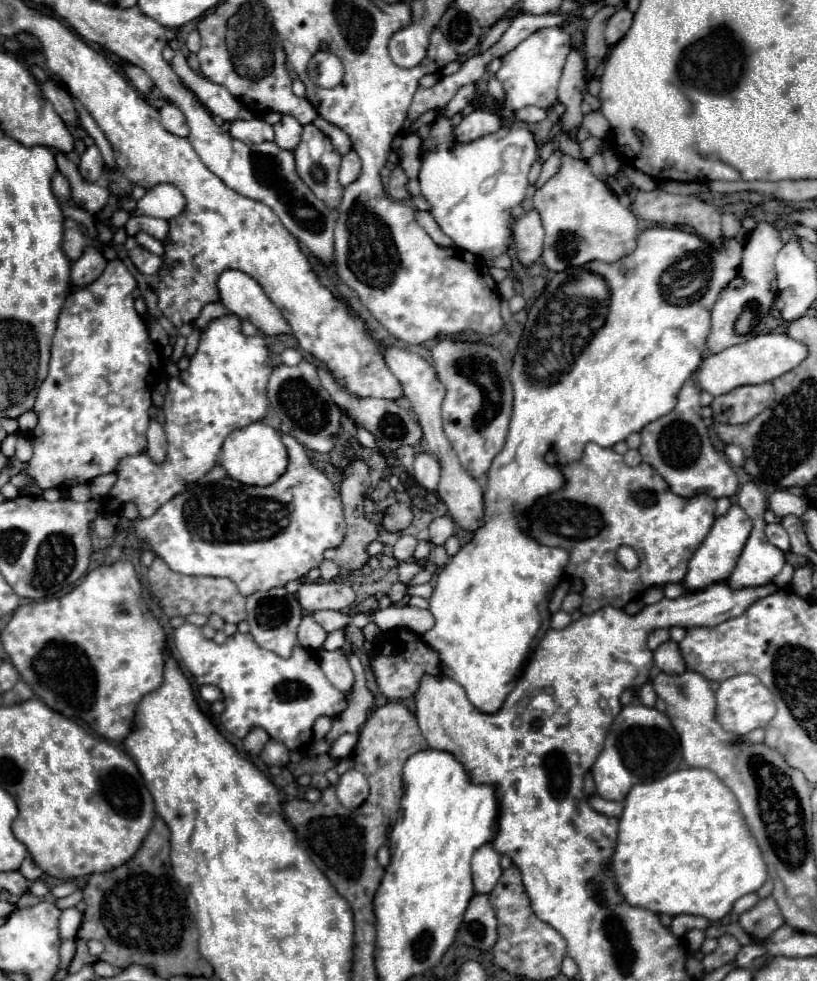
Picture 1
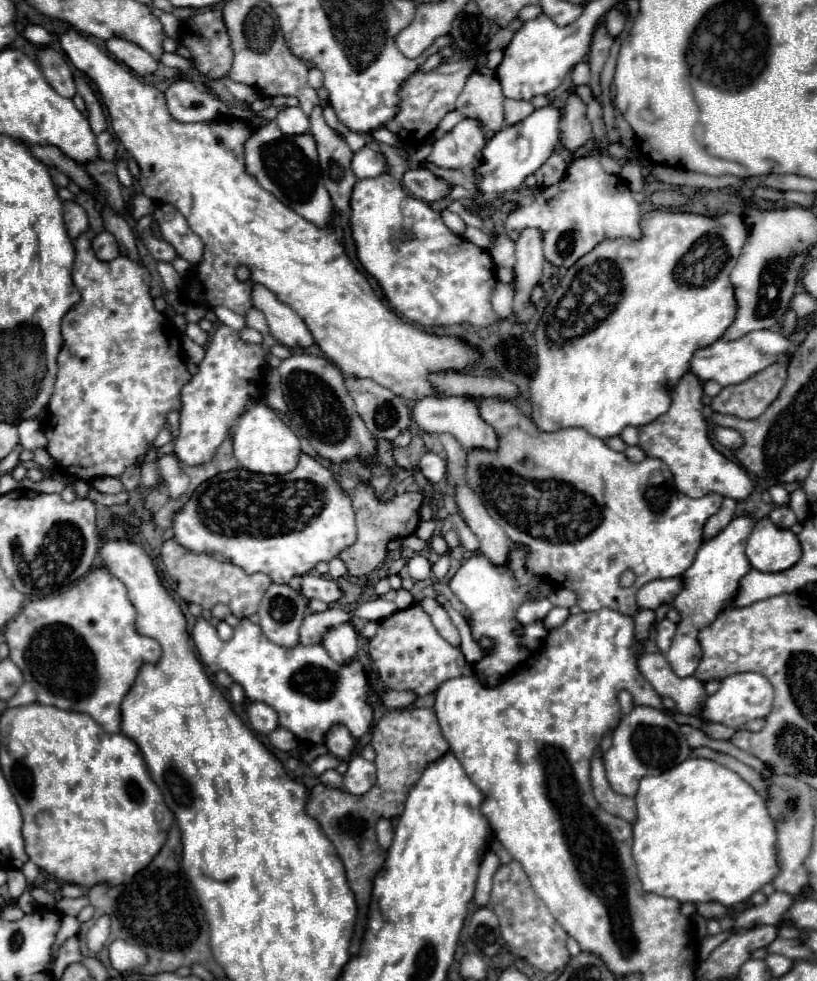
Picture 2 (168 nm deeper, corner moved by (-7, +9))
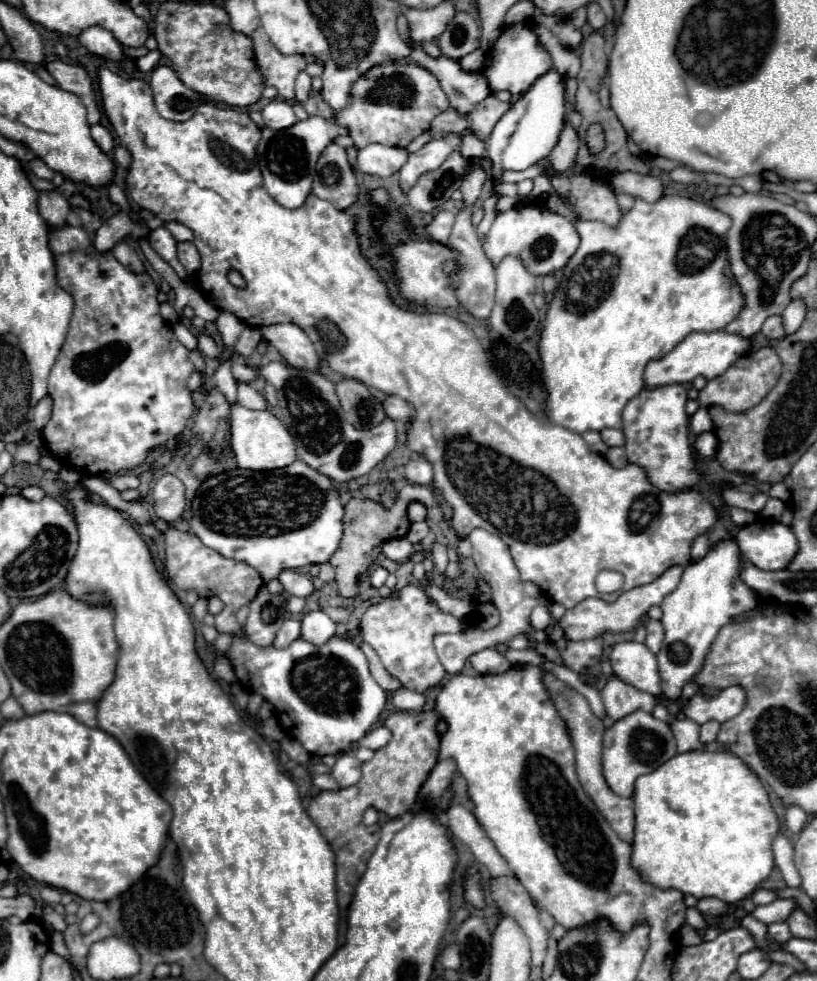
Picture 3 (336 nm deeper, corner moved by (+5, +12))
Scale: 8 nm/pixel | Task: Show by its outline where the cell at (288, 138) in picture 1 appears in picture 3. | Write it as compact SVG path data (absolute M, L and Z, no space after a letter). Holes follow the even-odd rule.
M270 101L264 109L262 109L262 117L264 117L264 123L268 129L274 129L274 131L280 131L280 129L288 129L292 127L298 119L290 107L290 103L286 101Z

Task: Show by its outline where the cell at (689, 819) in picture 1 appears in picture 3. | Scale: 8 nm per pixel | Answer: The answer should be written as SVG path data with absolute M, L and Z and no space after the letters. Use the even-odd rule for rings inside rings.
M688 751L674 755L654 773L638 777L634 803L636 835L632 843L632 865L644 881L656 887L678 889L696 899L718 897L726 903L736 903L746 899L774 869L772 841L782 823L760 779L730 751Z

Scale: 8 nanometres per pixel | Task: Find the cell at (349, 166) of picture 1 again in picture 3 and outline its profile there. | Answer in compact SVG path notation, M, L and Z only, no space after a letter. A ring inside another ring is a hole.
M368 145L358 151L358 171L378 177L390 177L408 161L408 151L400 147Z

